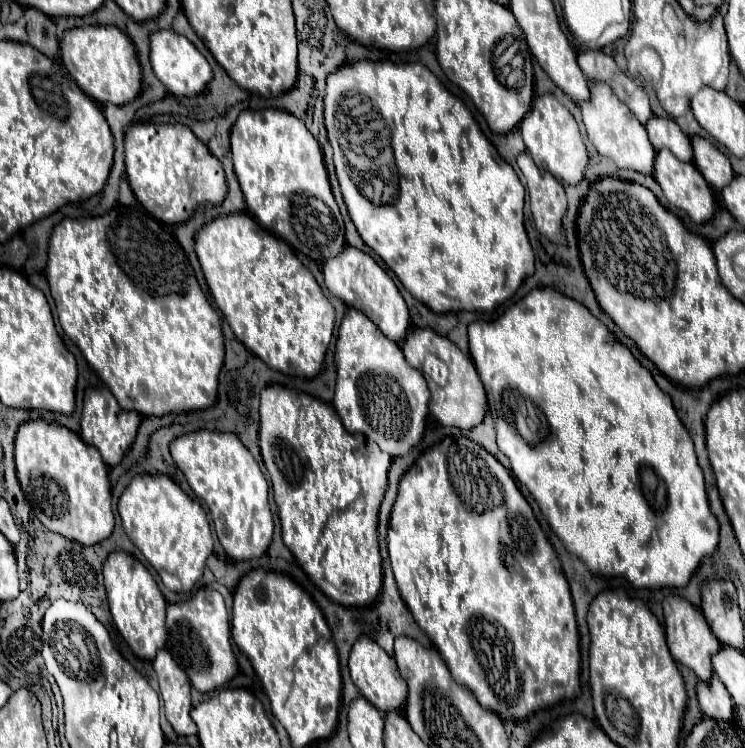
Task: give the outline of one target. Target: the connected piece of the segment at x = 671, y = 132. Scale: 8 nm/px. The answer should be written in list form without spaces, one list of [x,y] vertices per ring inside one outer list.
[[[653,116],[647,122],[647,134],[655,150],[669,148],[679,160],[693,162],[693,148],[691,148],[691,138],[683,134],[683,130],[677,126],[675,120],[671,118],[657,118]]]

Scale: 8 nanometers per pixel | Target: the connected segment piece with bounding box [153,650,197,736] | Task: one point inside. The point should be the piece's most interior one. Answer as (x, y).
(174, 687)

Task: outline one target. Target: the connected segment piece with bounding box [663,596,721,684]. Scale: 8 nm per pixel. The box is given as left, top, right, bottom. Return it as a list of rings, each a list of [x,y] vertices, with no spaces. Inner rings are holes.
[[[677,596],[665,598],[663,610],[665,610],[667,646],[669,646],[671,656],[673,656],[677,662],[689,666],[689,668],[699,676],[699,680],[703,680],[703,682],[709,684],[709,680],[711,680],[711,676],[713,676],[711,656],[721,650],[721,642],[713,636],[707,620],[705,620],[705,616],[703,616],[701,612],[697,612],[687,600],[677,598]]]

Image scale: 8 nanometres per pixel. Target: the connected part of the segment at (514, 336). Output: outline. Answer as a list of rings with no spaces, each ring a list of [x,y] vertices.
[[[535,288],[521,302],[507,308],[497,320],[477,320],[469,324],[469,352],[479,372],[479,378],[487,390],[489,408],[495,418],[497,446],[509,458],[513,476],[527,486],[537,500],[551,530],[563,540],[569,554],[583,560],[591,576],[625,576],[635,588],[665,588],[687,586],[693,572],[705,556],[711,556],[719,544],[719,522],[713,516],[707,500],[705,480],[697,462],[693,442],[685,426],[681,424],[671,398],[655,384],[651,372],[643,368],[627,346],[617,342],[605,324],[597,320],[583,304],[567,298],[551,288]]]

